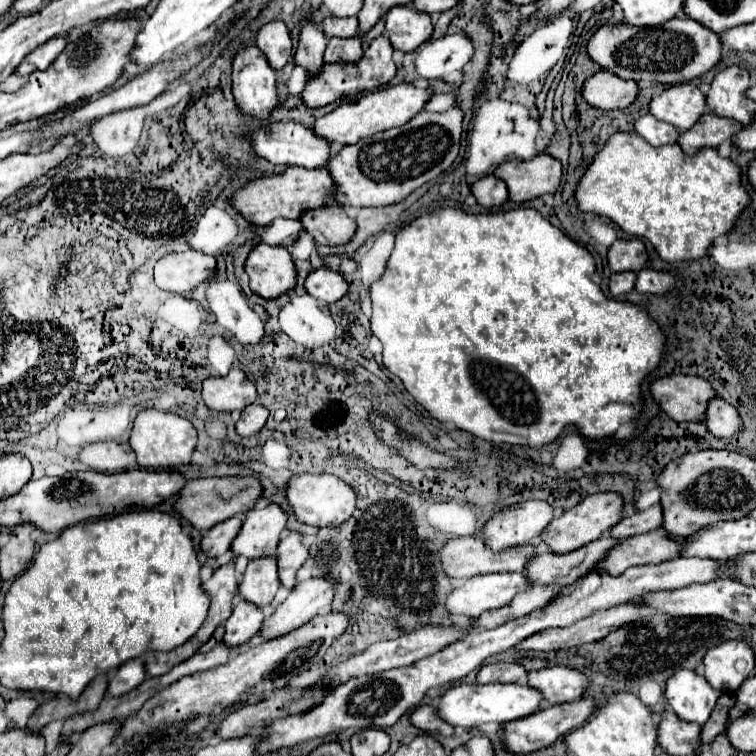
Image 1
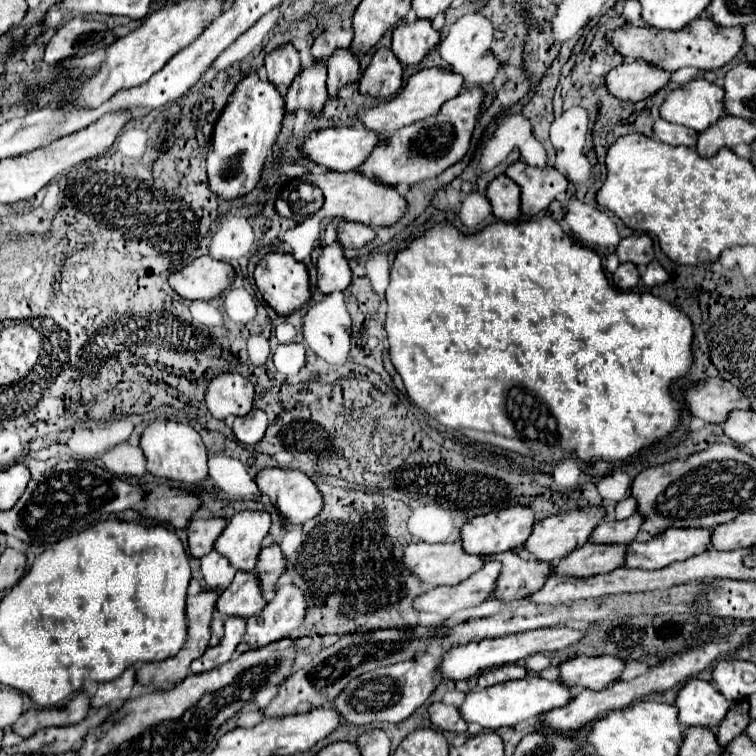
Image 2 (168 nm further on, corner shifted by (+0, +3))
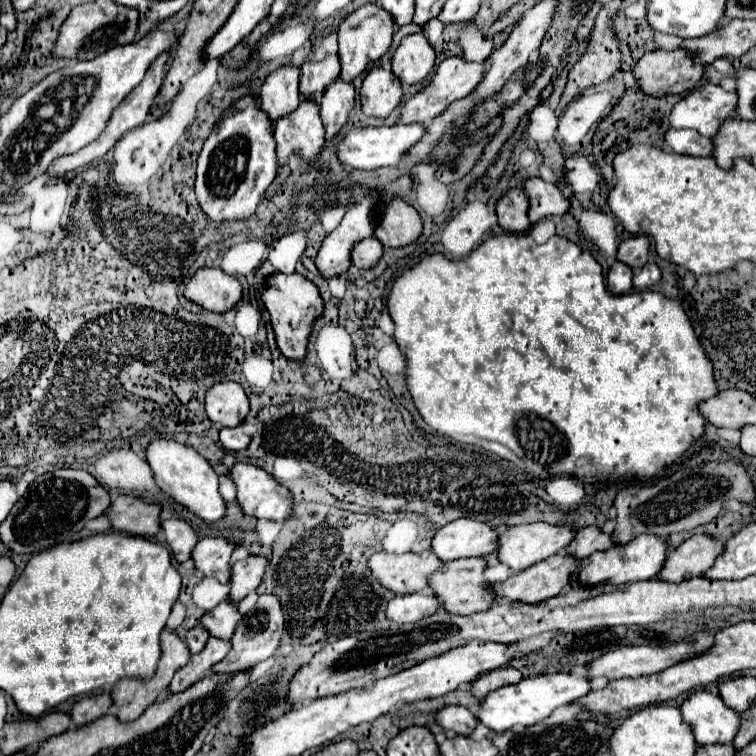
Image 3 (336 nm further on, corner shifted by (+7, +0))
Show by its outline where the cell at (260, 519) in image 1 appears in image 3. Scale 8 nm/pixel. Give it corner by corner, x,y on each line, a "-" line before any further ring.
204,537
192,551
192,559
202,575
216,577
222,585
230,585
230,555
234,549
236,543
226,537

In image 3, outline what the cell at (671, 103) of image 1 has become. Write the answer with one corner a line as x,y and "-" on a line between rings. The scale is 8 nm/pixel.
706,83
684,95
670,113
670,127
696,129
704,137
712,137
720,123
734,113
736,93
724,91
720,85

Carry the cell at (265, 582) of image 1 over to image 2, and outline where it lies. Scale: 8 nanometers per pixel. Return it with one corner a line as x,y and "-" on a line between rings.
237,572
233,582
217,600
217,610
225,616
249,618
263,610
267,602
261,596
259,580
253,572

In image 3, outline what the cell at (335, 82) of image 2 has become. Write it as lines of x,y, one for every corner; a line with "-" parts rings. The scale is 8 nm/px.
334,79
320,99
320,117
326,127
326,139
332,139
348,119
348,111
354,107
354,85

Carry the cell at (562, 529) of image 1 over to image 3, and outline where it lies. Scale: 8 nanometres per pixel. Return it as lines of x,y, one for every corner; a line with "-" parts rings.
526,523
510,527
500,533
498,559
510,569
522,571
548,559
554,553
564,551
574,539
576,531
568,525

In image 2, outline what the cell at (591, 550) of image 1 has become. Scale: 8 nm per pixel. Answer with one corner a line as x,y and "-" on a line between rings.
503,552
499,556
481,556
485,562
499,560
503,564
499,572
499,582
495,582
495,592
489,598
495,600
525,600
531,592
537,592
549,574
549,564
537,560
521,560
515,552

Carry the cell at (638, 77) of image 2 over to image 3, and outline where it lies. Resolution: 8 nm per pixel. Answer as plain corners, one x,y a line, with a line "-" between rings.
682,49
676,51
650,51
632,67
636,85
646,95
672,95
696,87
702,77
702,65
692,63
690,55

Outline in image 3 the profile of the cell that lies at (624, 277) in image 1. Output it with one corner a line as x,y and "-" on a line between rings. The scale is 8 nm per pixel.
614,261
614,265
608,271
608,289
612,293
628,293
632,291
632,269
620,261

